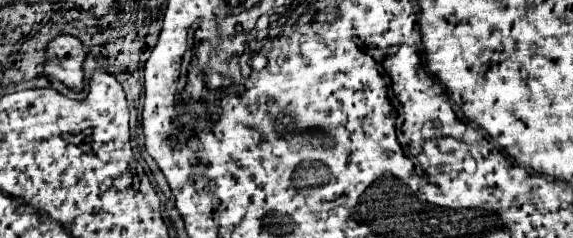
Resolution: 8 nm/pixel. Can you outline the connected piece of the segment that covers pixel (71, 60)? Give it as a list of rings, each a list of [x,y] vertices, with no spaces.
[[[55,36],[45,48],[43,74],[49,80],[59,80],[67,88],[79,92],[83,88],[83,60],[83,44],[75,36]]]

